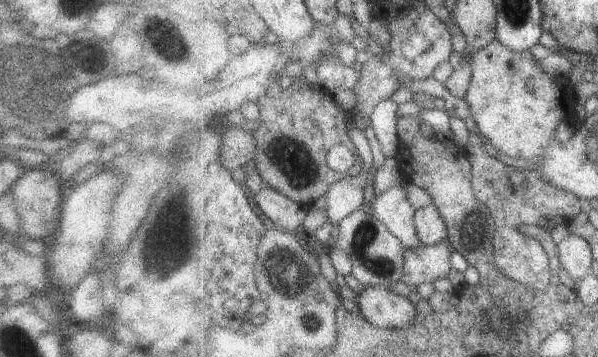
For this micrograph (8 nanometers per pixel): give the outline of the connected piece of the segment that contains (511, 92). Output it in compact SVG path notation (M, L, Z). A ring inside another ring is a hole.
M497 39L481 51L473 55L472 80L465 101L470 107L470 115L475 120L478 131L485 143L493 147L500 155L506 154L511 158L522 158L533 161L535 156L555 139L557 128L566 123L575 123L575 106L580 102L575 86L568 76L553 76L542 68L539 61L529 50L515 52Z

